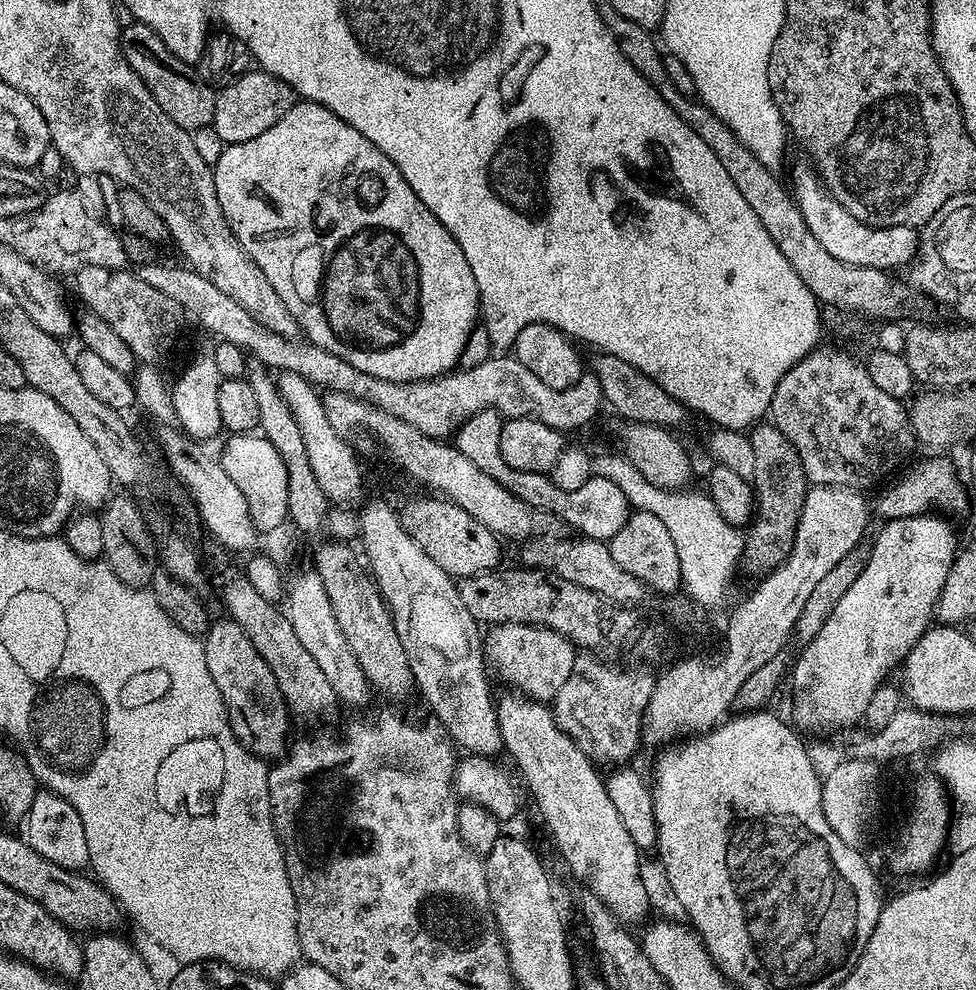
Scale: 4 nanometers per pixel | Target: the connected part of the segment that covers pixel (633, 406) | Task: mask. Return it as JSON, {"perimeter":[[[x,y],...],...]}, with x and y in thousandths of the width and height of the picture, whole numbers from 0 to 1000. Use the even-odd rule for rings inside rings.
{"perimeter":[[[624,356],[611,358],[607,368],[605,364],[605,376],[606,379],[615,383],[620,409],[624,413],[627,411],[636,420],[636,425],[650,428],[672,428],[676,432],[693,434],[696,433],[695,430],[700,426],[701,420],[703,421],[701,409],[686,402],[686,398],[682,398],[682,394],[678,394],[678,390],[674,390],[670,382],[658,378],[658,374],[645,370],[645,366],[637,366],[637,362],[629,358]]]}

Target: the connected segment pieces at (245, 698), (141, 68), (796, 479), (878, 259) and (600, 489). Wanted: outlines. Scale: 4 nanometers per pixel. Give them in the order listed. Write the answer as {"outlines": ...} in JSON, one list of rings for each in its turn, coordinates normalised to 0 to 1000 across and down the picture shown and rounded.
{"outlines":[[[[228,624],[216,631],[209,639],[209,660],[211,673],[215,676],[215,685],[219,685],[219,693],[230,706],[230,712],[236,725],[236,733],[259,762],[272,770],[282,770],[295,759],[297,742],[295,743],[295,727],[297,720],[295,711],[289,705],[289,697],[285,697],[277,673],[273,673],[273,665],[260,657],[260,648],[237,624]]],[[[142,22],[128,23],[123,30],[123,49],[137,75],[141,75],[141,79],[145,79],[154,91],[158,103],[166,107],[166,111],[179,125],[195,134],[216,126],[221,102],[218,86],[198,66],[178,56],[157,28]]],[[[776,427],[765,437],[765,441],[768,451],[773,451],[774,516],[762,542],[760,574],[774,584],[782,584],[809,560],[824,501],[830,488],[824,481],[818,456],[792,427]]],[[[827,165],[824,166],[813,172],[809,193],[820,207],[826,228],[830,228],[830,236],[842,244],[842,249],[849,257],[855,257],[859,265],[867,265],[871,269],[891,269],[905,275],[919,273],[918,271],[929,272],[935,266],[941,254],[940,231],[932,228],[892,230],[887,224],[879,224],[879,220],[875,220],[875,216],[864,210],[847,190],[841,187],[835,173]]],[[[504,412],[491,415],[470,430],[465,438],[465,447],[469,455],[482,463],[482,467],[493,472],[502,483],[513,487],[518,495],[545,513],[560,517],[564,521],[574,523],[589,535],[595,542],[603,545],[617,545],[624,547],[628,541],[635,537],[648,518],[643,504],[629,487],[622,483],[613,483],[607,480],[599,490],[592,491],[590,495],[576,495],[567,487],[565,480],[558,477],[539,476],[525,473],[513,461],[513,434],[516,422]]]]}

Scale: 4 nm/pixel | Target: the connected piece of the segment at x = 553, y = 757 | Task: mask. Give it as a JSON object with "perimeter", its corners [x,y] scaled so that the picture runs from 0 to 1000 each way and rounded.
{"perimeter":[[[520,701],[508,707],[508,724],[514,741],[516,760],[529,771],[528,779],[533,779],[532,787],[536,795],[545,799],[545,808],[553,819],[559,835],[566,839],[566,848],[574,860],[582,877],[594,889],[599,889],[601,900],[605,900],[627,920],[631,928],[640,934],[648,935],[664,921],[664,897],[656,886],[657,858],[641,842],[641,834],[637,834],[637,826],[633,826],[633,818],[629,818],[629,810],[625,810],[625,802],[619,797],[619,784],[612,773],[602,767],[596,758],[570,731],[565,714],[560,710],[546,707],[536,701]]]}

